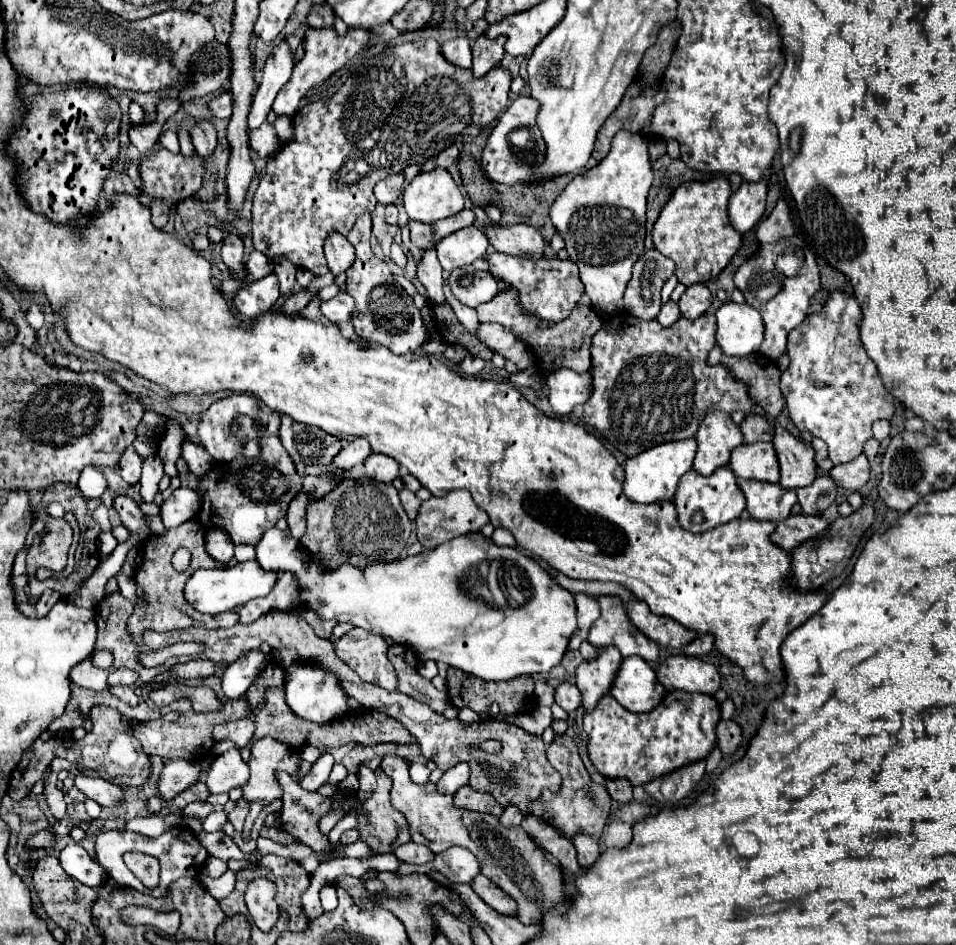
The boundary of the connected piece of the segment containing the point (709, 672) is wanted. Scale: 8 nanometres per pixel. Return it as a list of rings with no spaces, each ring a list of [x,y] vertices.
[[[674,655],[656,667],[658,681],[668,689],[680,689],[690,693],[714,695],[720,689],[720,675],[716,667],[708,661]]]

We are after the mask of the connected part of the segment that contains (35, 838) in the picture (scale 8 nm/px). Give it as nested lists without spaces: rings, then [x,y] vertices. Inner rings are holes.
[[[38,831],[26,841],[26,849],[52,849],[56,845],[56,837],[50,831]]]

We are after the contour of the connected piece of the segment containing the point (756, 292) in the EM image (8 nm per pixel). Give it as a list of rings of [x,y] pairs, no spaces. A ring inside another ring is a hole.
[[[804,247],[804,263],[802,263],[800,273],[794,277],[786,277],[786,275],[774,271],[772,257],[768,257],[766,251],[760,251],[754,257],[750,257],[736,271],[734,283],[742,291],[742,295],[746,297],[746,303],[750,307],[758,309],[764,319],[766,331],[764,331],[764,341],[760,345],[760,353],[770,359],[778,359],[786,351],[788,333],[808,317],[810,299],[820,289],[820,275],[818,275],[818,265],[816,265],[814,253]]]

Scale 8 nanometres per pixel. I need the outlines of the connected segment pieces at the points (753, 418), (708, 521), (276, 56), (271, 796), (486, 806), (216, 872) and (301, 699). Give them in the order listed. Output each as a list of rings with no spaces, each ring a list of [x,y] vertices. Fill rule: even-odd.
[[[750,413],[746,415],[744,423],[740,425],[746,443],[758,443],[758,441],[772,441],[774,437],[774,427],[770,425],[770,421],[764,415],[758,413]]]
[[[720,467],[716,469],[716,473],[708,477],[700,477],[700,473],[696,473],[694,469],[688,471],[684,475],[684,481],[680,481],[680,489],[676,491],[674,503],[676,503],[680,525],[692,533],[704,533],[732,519],[738,519],[746,509],[746,501],[744,495],[740,493],[736,475],[728,467]]]
[[[282,41],[280,45],[276,45],[276,49],[270,53],[270,57],[264,65],[264,77],[254,95],[252,113],[248,117],[250,131],[258,129],[266,121],[266,115],[268,115],[278,91],[284,87],[284,83],[288,83],[288,79],[292,75],[292,67],[294,67],[292,51],[290,51],[288,43]]]
[[[262,737],[260,741],[254,743],[252,747],[252,757],[248,761],[248,767],[250,767],[250,779],[248,779],[248,785],[242,787],[244,791],[244,799],[248,801],[250,805],[250,813],[246,817],[246,823],[244,827],[250,825],[250,831],[252,831],[252,825],[254,825],[254,819],[258,817],[256,813],[260,813],[268,803],[272,803],[274,799],[280,799],[282,797],[282,787],[280,783],[276,781],[274,773],[276,771],[286,771],[286,773],[296,773],[296,765],[298,765],[298,753],[292,753],[288,747],[280,745],[280,741],[272,741],[272,737]]]
[[[470,785],[462,787],[454,795],[454,807],[468,809],[468,811],[478,811],[478,813],[492,813],[492,815],[502,813],[502,809],[500,809],[500,805],[496,805],[494,797],[488,797],[484,793],[476,793],[476,791],[472,791]]]
[[[210,857],[210,859],[206,861],[206,873],[208,873],[210,877],[220,877],[226,869],[228,869],[228,865],[226,865],[226,861],[222,861],[222,859]]]
[[[294,663],[286,669],[284,689],[286,689],[286,701],[290,709],[298,717],[304,717],[308,721],[324,723],[324,721],[332,721],[334,717],[342,717],[348,711],[350,695],[344,691],[336,673],[330,669],[322,669],[310,663]]]

